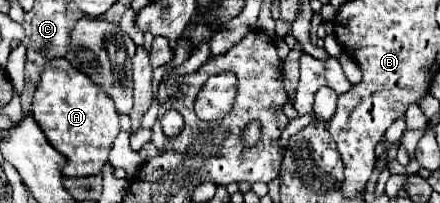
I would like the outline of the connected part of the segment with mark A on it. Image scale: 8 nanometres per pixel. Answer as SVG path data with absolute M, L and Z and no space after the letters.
M55 57L43 67L33 93L31 115L47 141L67 157L69 163L63 167L67 177L101 173L119 133L119 115L111 103L111 97L99 91L99 87L95 87L95 83L91 83L91 79L87 79L79 69L71 67L67 59Z

